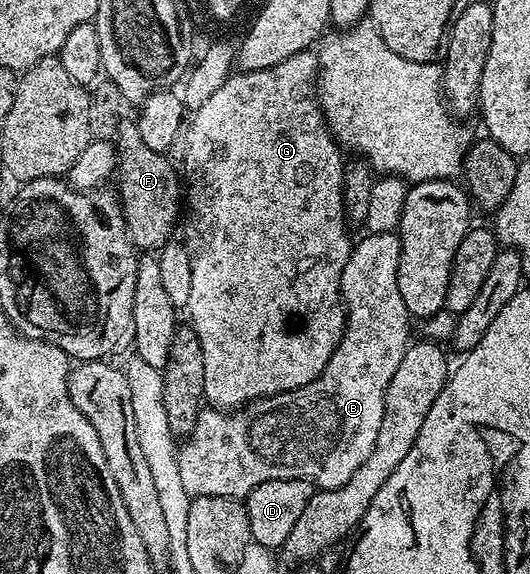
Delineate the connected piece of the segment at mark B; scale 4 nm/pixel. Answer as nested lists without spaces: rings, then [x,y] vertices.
[[[369,234],[363,235],[364,239],[357,241],[350,252],[350,260],[346,260],[346,268],[342,268],[342,280],[340,281],[340,297],[346,303],[346,317],[344,320],[344,335],[336,350],[330,356],[326,368],[318,377],[297,390],[275,394],[273,398],[257,398],[243,408],[237,408],[231,412],[225,412],[219,408],[201,409],[198,420],[194,424],[194,432],[177,449],[178,473],[182,476],[182,488],[195,497],[202,496],[226,496],[227,498],[247,499],[251,490],[255,490],[258,484],[263,482],[279,482],[281,480],[303,480],[312,483],[313,487],[320,490],[337,490],[366,464],[366,456],[374,452],[374,444],[378,440],[378,428],[382,428],[382,416],[386,404],[386,388],[390,388],[390,380],[394,372],[398,372],[398,364],[402,364],[402,356],[408,351],[410,337],[408,338],[408,322],[410,315],[405,302],[402,301],[402,292],[398,292],[398,256],[400,255],[400,235],[394,234]]]

